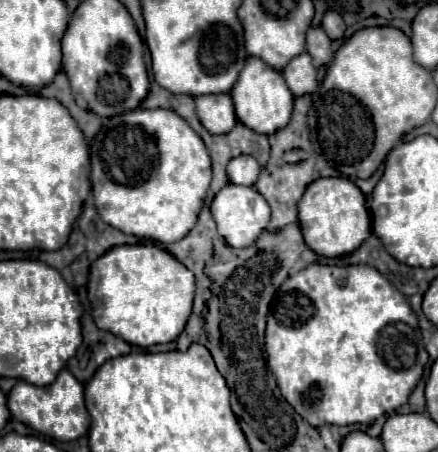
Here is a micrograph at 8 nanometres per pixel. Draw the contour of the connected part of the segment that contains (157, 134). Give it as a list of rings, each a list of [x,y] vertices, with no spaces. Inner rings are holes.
[[[136,109],[106,121],[102,131],[90,143],[92,193],[96,209],[104,223],[142,239],[160,243],[180,241],[196,223],[212,179],[210,155],[194,135],[194,129],[170,109]]]

